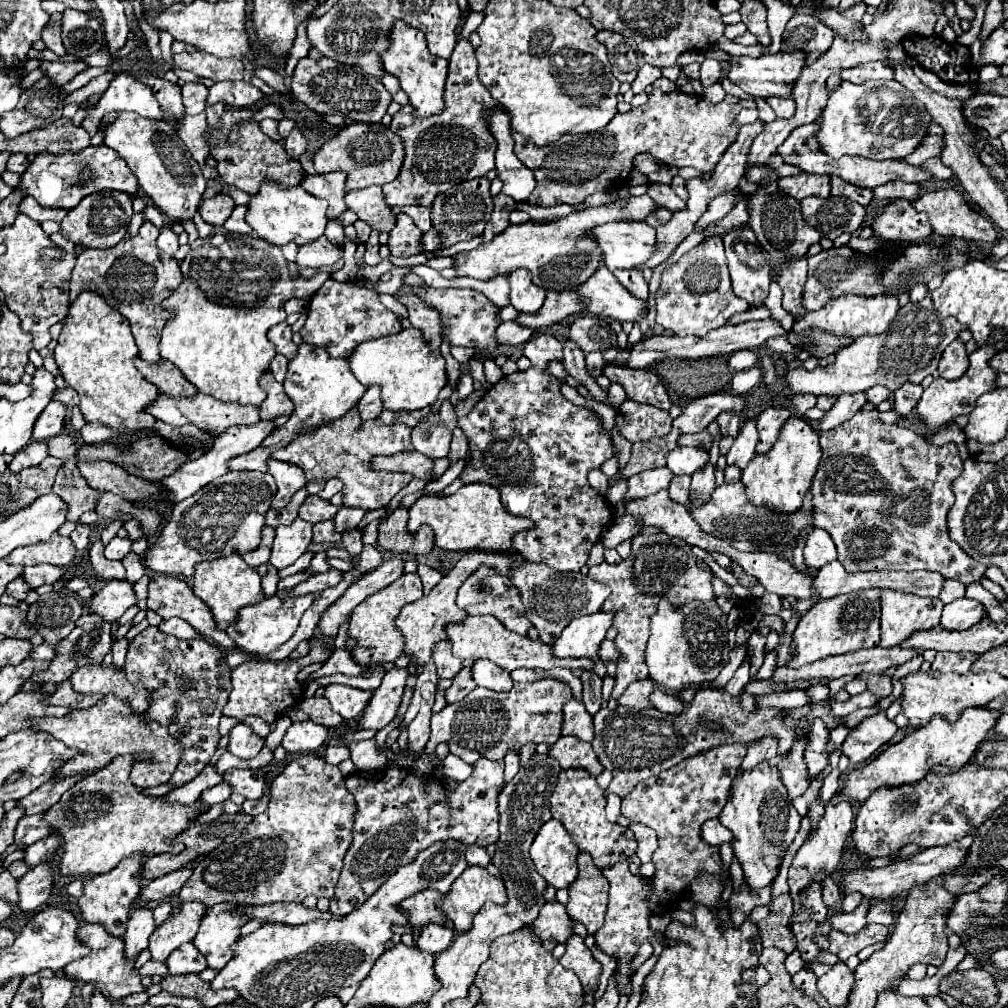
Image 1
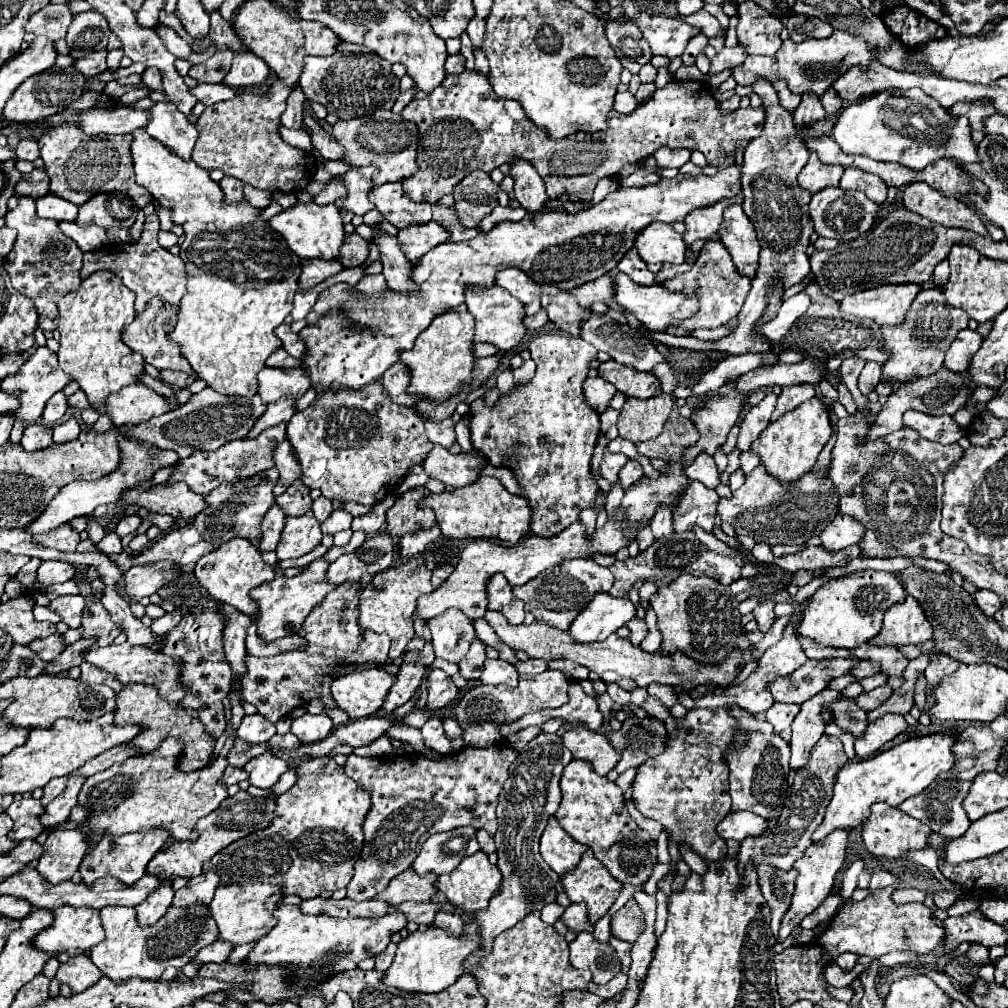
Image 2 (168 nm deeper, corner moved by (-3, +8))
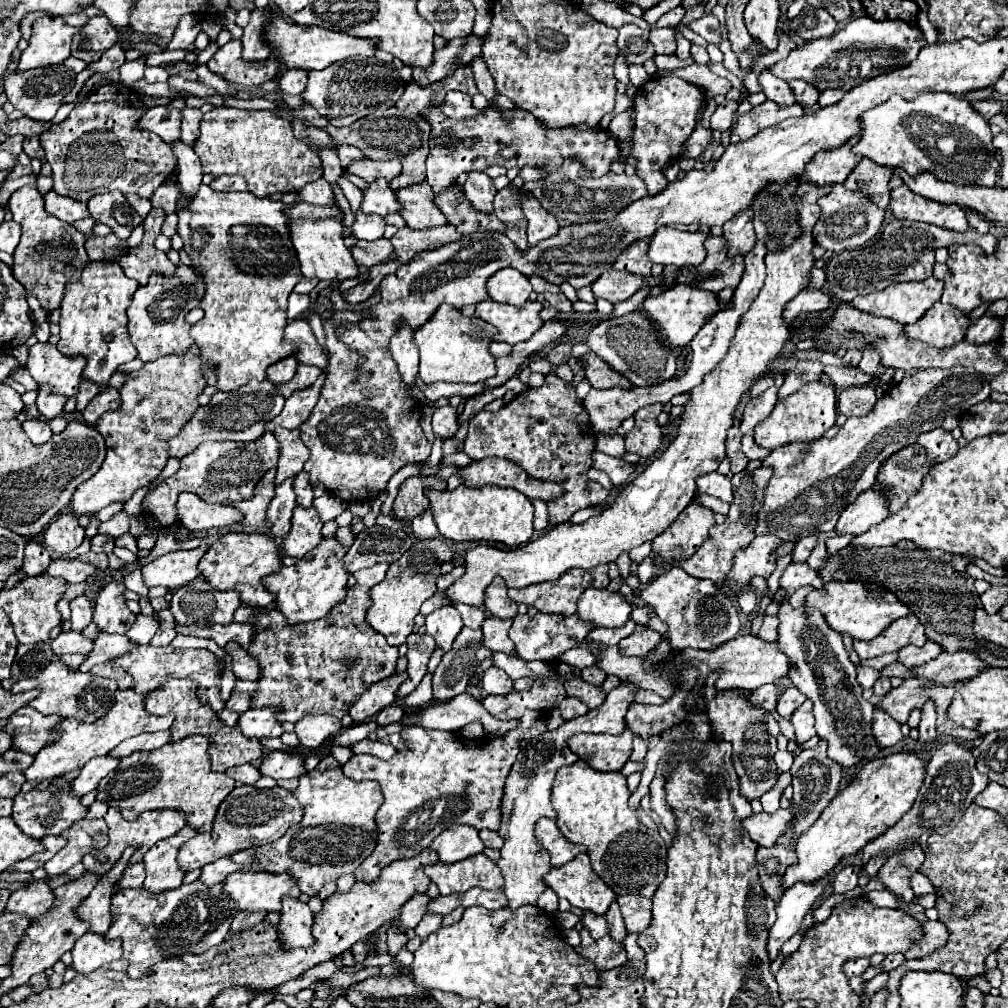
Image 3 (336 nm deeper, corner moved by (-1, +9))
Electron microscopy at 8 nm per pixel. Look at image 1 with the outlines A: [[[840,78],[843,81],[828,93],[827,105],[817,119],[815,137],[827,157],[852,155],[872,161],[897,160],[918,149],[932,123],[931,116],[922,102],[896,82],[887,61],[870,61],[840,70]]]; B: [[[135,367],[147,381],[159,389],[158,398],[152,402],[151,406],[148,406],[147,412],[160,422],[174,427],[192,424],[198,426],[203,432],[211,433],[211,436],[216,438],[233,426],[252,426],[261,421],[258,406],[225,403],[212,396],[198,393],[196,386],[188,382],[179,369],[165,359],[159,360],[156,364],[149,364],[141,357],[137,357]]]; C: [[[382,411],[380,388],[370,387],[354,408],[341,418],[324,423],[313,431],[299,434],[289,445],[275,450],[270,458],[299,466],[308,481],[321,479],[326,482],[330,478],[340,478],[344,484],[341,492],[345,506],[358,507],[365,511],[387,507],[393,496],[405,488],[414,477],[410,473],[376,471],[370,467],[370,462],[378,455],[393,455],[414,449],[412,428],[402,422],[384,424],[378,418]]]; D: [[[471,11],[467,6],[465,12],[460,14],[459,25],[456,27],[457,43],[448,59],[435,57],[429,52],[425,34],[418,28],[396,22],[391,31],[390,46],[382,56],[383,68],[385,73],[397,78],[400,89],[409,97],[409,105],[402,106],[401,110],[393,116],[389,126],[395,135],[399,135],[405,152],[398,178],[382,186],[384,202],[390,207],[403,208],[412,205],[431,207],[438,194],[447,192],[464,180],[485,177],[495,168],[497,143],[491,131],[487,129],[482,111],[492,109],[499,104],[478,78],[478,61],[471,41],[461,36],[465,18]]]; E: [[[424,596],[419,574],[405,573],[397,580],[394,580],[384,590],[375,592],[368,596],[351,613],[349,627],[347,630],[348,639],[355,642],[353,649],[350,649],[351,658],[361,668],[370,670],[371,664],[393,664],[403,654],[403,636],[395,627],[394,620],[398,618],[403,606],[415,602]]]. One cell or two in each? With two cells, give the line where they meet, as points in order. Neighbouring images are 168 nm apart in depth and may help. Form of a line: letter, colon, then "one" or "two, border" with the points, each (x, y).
A: two, border (893, 79), (867, 80), (860, 83), (848, 80), (843, 81)
B: two, border (160, 393), (170, 397), (190, 397), (198, 393)
C: two, border (354, 406), (363, 421), (377, 417)
D: two, border (448, 59), (443, 90), (444, 109), (434, 115), (419, 117), (411, 111), (409, 104)
E: one

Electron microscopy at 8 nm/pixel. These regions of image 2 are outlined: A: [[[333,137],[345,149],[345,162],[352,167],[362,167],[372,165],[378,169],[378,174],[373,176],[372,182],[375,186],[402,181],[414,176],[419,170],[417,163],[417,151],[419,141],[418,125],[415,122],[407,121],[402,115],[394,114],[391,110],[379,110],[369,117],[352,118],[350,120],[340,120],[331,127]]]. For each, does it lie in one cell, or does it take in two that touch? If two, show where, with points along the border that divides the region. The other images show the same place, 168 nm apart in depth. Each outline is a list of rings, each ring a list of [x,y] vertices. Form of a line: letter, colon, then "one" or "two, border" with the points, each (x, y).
A: one

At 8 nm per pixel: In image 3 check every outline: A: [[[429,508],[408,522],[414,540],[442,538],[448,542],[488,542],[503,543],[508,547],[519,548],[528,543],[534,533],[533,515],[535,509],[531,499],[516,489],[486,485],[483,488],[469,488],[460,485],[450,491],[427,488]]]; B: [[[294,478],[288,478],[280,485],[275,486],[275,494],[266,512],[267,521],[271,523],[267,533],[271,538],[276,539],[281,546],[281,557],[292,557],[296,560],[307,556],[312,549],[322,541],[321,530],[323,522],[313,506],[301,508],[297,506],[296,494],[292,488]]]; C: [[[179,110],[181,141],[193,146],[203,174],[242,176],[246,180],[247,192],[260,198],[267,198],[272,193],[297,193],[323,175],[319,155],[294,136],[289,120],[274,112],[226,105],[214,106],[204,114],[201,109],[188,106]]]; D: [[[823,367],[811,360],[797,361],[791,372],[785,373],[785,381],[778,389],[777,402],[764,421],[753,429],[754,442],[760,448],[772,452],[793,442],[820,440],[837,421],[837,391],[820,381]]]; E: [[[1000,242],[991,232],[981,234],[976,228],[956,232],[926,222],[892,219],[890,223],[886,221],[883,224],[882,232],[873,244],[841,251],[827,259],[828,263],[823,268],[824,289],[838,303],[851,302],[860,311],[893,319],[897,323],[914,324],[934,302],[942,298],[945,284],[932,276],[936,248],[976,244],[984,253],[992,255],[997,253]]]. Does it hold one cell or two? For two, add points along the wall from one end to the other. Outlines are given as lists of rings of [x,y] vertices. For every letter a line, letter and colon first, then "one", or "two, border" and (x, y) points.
A: two, border (429, 508), (435, 522), (440, 536)
B: two, border (297, 506), (292, 511), (287, 534), (278, 541)
C: two, border (203, 114), (198, 130), (193, 145)
D: two, border (819, 380), (808, 382), (790, 395), (777, 400)
E: two, border (931, 276), (921, 280), (906, 280), (892, 283), (877, 291), (859, 295), (851, 302)

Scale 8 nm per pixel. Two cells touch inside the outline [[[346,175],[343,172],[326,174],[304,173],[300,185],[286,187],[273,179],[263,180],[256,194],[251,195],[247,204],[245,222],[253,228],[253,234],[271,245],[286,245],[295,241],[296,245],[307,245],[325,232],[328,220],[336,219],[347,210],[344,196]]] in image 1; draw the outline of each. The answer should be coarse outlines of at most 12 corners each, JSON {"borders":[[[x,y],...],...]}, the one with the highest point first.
{"borders":[[[304,173],[308,194],[328,203],[328,220],[347,210],[346,175]],[[263,180],[246,206],[253,234],[280,248],[322,237],[328,203]]]}

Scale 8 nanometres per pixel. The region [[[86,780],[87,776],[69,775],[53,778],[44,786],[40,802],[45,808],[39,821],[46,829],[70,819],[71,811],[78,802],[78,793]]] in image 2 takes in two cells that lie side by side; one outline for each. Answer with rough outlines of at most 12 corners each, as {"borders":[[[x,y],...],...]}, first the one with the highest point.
{"borders":[[[69,775],[39,818],[46,829],[70,819],[87,776]],[[69,776],[53,778],[44,786],[41,804],[46,807],[66,788]]]}

